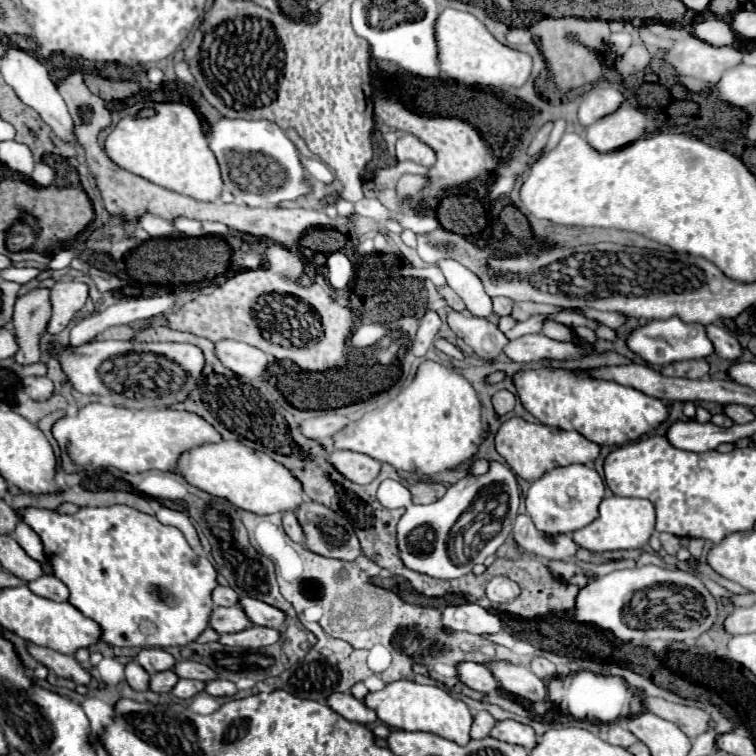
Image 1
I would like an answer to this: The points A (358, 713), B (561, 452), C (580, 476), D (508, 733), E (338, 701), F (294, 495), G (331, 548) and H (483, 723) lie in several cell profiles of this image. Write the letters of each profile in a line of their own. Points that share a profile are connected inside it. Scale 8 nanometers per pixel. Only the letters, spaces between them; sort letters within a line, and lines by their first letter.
A E
B
C
D
F
G
H

